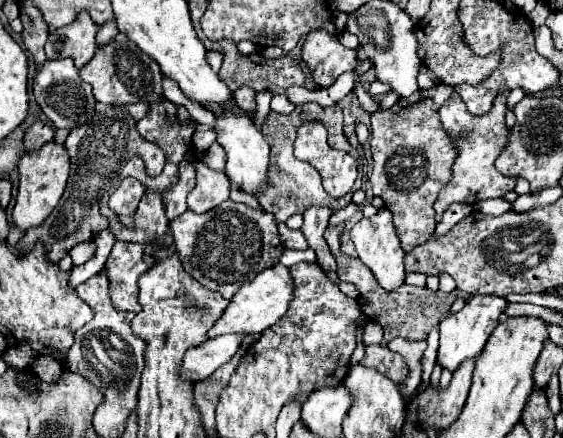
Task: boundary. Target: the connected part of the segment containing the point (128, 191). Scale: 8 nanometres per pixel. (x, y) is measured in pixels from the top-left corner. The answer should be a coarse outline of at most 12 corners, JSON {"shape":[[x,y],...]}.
{"shape":[[124,178],[110,196],[110,208],[124,226],[134,226],[134,212],[146,188]]}

